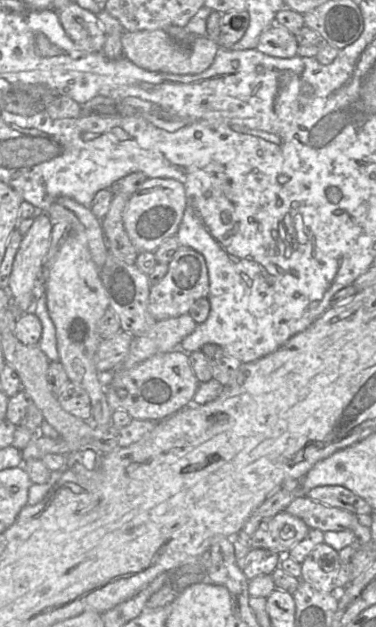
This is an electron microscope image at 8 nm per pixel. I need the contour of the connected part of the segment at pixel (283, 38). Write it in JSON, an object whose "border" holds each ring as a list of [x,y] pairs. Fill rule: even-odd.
{"border":[[[272,24],[260,36],[256,50],[277,58],[297,56],[299,45],[295,35],[278,24]]]}

